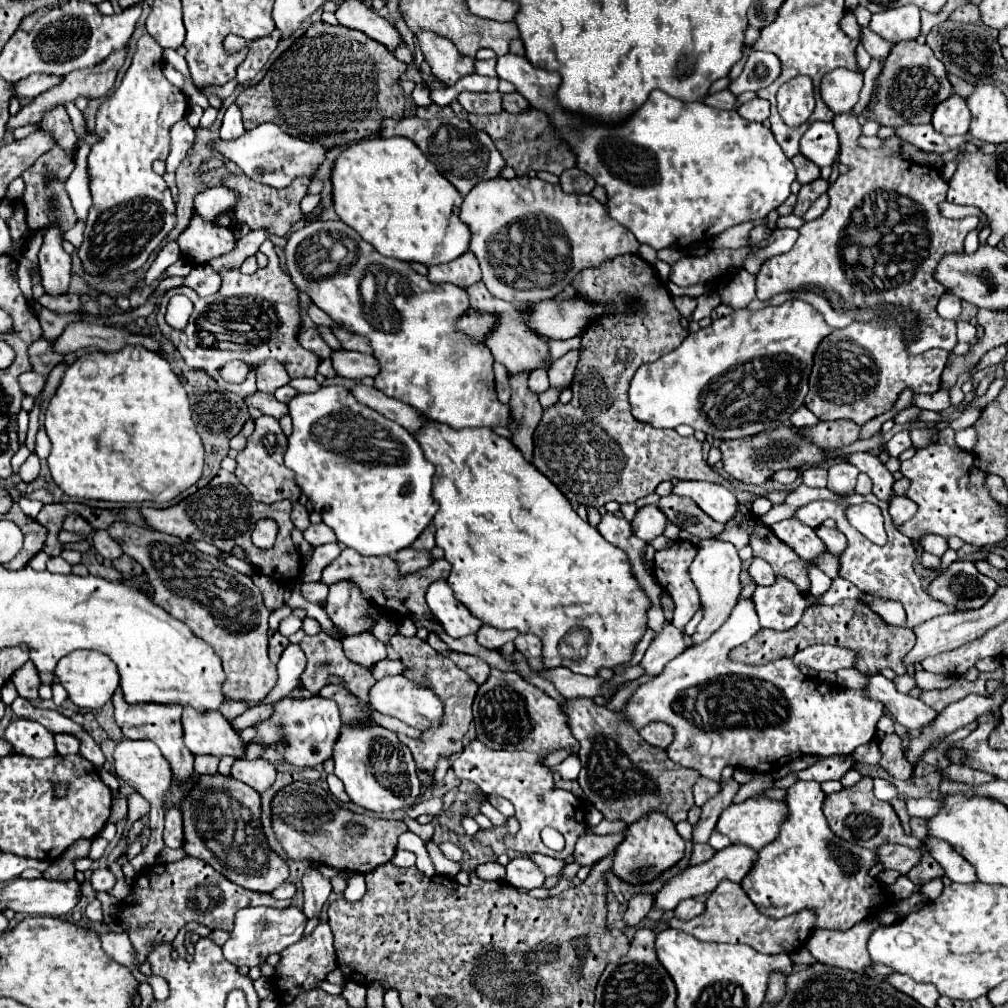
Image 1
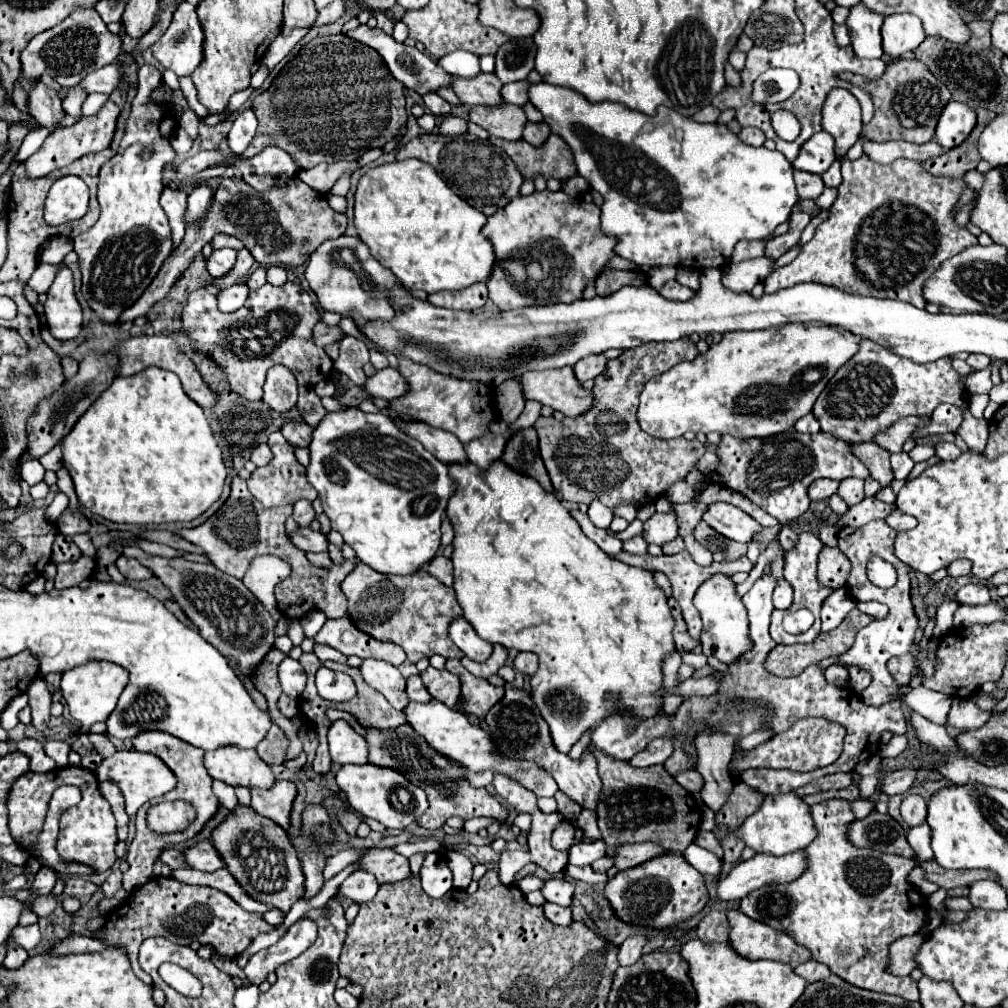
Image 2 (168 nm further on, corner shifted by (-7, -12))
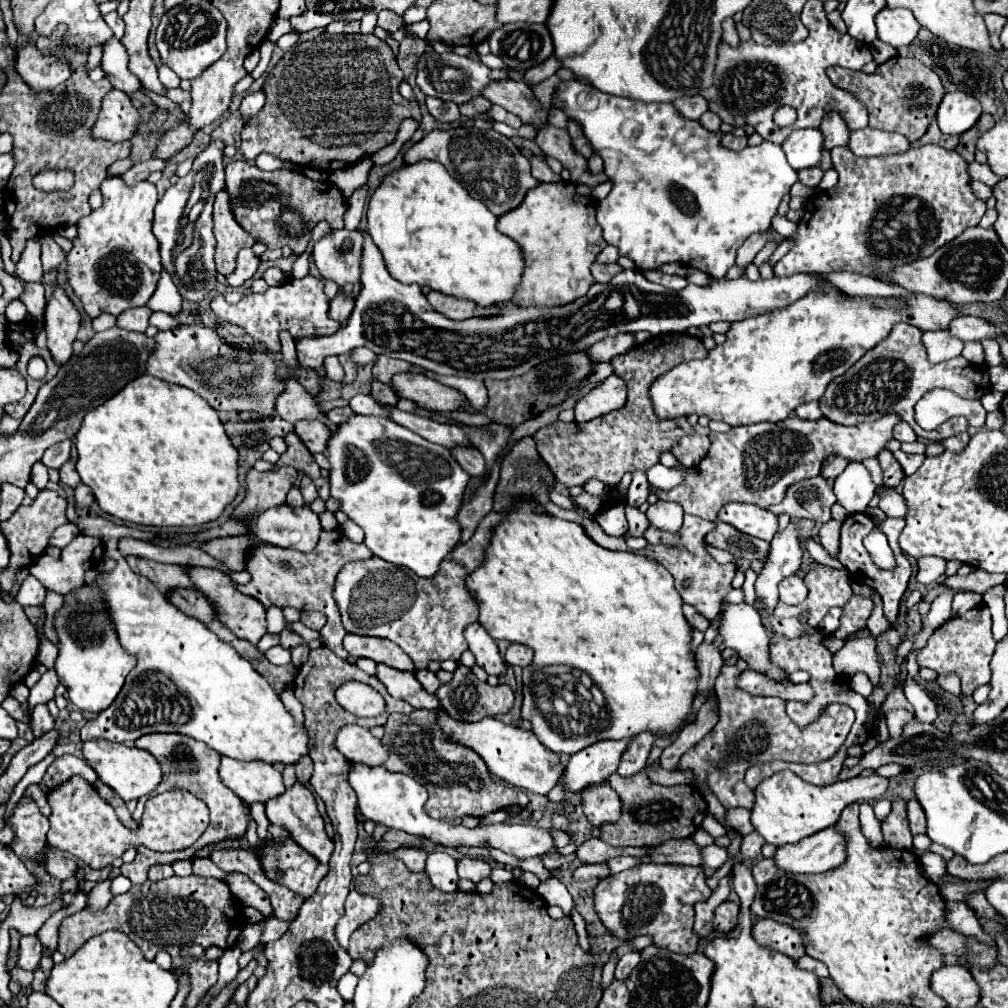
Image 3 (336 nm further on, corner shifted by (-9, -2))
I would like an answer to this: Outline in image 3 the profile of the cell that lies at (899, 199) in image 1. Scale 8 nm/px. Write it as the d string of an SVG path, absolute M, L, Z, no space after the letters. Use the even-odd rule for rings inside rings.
M930 144L902 154L876 158L858 158L846 146L838 146L832 150L832 164L840 176L838 184L830 190L816 192L814 198L808 198L798 230L790 236L794 244L776 264L774 276L834 270L878 276L880 272L890 272L894 266L930 256L936 248L962 234L968 226L976 226L986 212L986 202L978 200L970 190L970 176L966 172L968 164L964 158L958 152L950 152L940 146Z

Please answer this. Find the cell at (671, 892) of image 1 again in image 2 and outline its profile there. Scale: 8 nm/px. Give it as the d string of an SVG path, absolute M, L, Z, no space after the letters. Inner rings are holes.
M804 850L784 856L756 854L754 858L736 864L724 878L718 880L718 898L742 900L762 886L792 882L804 872L804 866Z

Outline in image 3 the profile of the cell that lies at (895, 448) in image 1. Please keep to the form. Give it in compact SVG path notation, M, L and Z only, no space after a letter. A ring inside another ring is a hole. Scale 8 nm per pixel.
M898 450L898 452L894 452L894 458L900 462L904 474L910 476L910 474L914 474L914 472L922 466L922 462L924 462L926 456L920 456L920 454L906 454L906 452Z

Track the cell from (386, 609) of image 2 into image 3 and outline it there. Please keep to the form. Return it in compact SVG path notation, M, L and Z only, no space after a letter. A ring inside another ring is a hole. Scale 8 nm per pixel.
M372 556L370 560L350 562L342 572L336 576L334 584L334 600L338 604L342 624L346 632L360 634L360 636L380 636L388 638L398 644L406 654L412 656L416 668L426 668L430 660L460 660L460 654L468 648L464 640L466 626L478 620L478 603L466 588L468 572L462 568L460 562L446 558L434 578L420 578L414 576L408 568L398 568L382 558Z

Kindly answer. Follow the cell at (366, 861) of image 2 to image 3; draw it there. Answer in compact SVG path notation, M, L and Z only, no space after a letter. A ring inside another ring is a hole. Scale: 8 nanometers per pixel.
M398 848L392 854L398 856L412 872L424 872L426 856L428 856L426 850L422 850L422 848Z

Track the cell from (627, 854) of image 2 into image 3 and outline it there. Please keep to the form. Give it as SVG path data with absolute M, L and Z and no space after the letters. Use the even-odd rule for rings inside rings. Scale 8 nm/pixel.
M692 838L684 840L668 840L662 846L650 848L650 858L656 864L686 864L686 866L702 866L700 846Z

